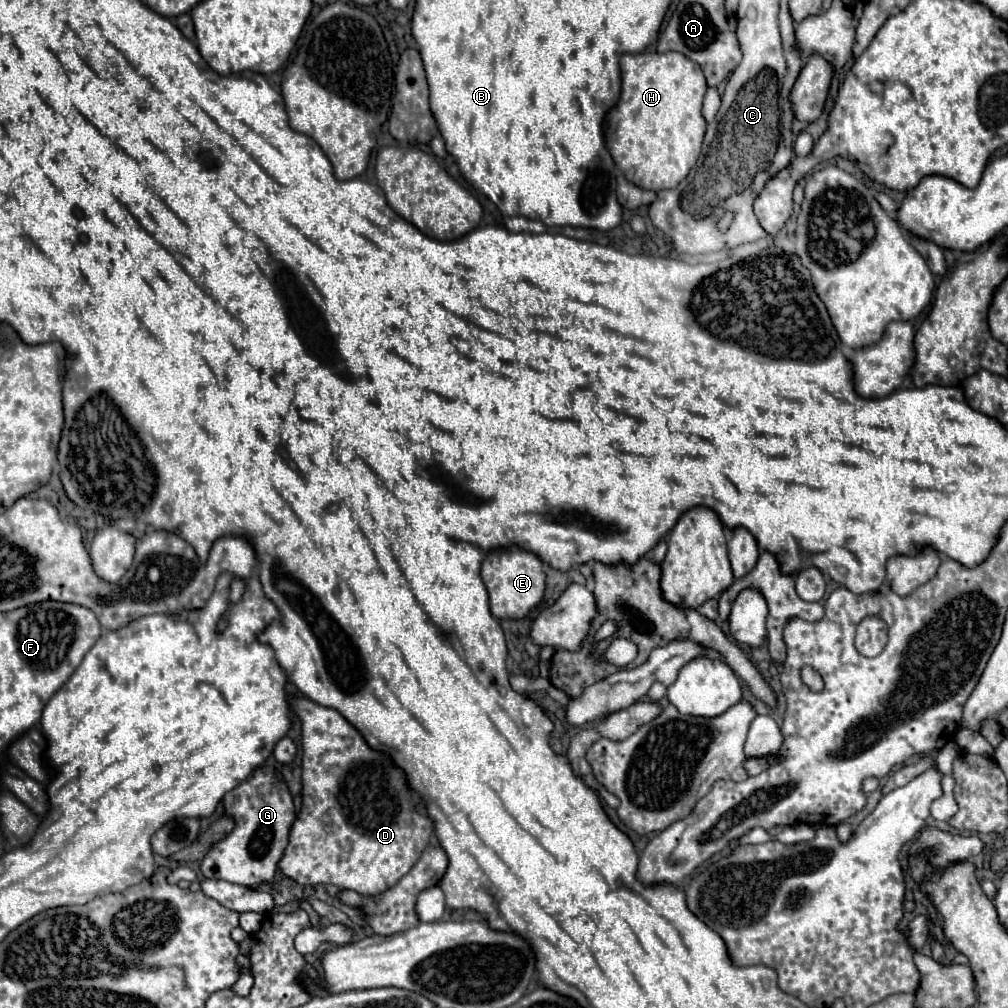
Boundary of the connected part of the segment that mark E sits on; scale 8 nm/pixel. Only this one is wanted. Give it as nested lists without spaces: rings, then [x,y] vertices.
[[[510,547],[512,551],[494,551],[488,553],[488,557],[482,563],[482,579],[488,589],[490,597],[490,611],[496,619],[522,619],[528,615],[532,607],[536,607],[544,595],[544,573],[542,573],[542,561],[528,551],[518,551],[518,547]]]

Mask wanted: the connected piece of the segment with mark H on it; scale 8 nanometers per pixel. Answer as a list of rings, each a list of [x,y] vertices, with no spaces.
[[[648,51],[624,53],[620,57],[620,75],[620,99],[606,117],[614,163],[628,181],[642,189],[674,189],[694,167],[706,133],[702,101],[708,85],[702,69],[678,51]]]

